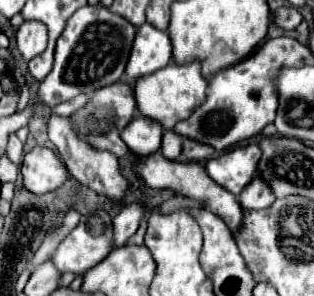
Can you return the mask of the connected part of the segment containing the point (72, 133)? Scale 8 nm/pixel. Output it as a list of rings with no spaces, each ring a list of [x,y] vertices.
[[[50,114],[48,138],[54,144],[54,148],[60,152],[60,158],[66,164],[70,176],[76,178],[82,186],[86,186],[86,188],[90,188],[90,190],[94,190],[98,194],[104,194],[104,196],[108,196],[112,200],[120,200],[124,196],[128,184],[126,184],[126,180],[122,178],[122,174],[118,170],[118,158],[112,152],[100,152],[100,150],[88,146],[88,142],[82,142],[74,122],[68,116]]]

